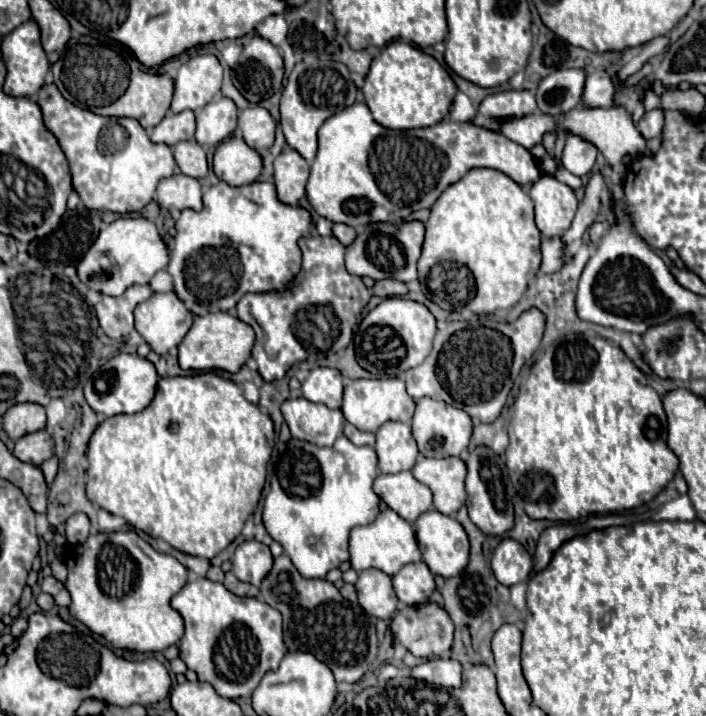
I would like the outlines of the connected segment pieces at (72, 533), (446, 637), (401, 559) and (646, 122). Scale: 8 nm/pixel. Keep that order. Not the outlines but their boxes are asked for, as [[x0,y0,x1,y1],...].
[[66,514,90,546],[392,604,454,658],[350,510,422,576],[638,108,664,140]]

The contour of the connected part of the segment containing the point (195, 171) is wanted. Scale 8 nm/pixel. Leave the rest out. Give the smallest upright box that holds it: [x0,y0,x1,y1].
[174,140,208,178]

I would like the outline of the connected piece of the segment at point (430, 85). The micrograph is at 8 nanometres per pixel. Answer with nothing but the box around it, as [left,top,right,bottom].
[362,42,456,130]

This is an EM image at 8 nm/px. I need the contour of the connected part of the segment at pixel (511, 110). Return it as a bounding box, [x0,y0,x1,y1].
[474,90,536,130]

